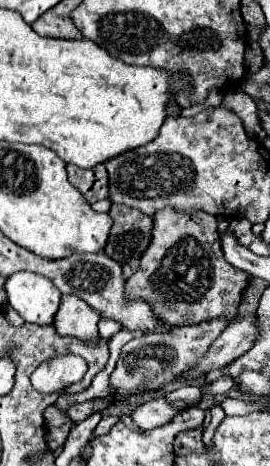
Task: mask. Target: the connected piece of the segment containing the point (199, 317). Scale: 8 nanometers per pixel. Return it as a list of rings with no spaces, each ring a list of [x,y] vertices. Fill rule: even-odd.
[[[164,208],[154,214],[152,240],[150,240],[150,246],[144,250],[144,256],[140,258],[138,272],[134,272],[126,280],[126,298],[128,300],[140,298],[148,302],[152,306],[154,316],[172,328],[192,326],[192,324],[208,322],[214,318],[224,318],[228,322],[234,322],[238,318],[238,306],[248,282],[250,282],[250,276],[246,272],[232,268],[224,260],[218,222],[214,216],[208,216],[206,212],[198,212],[190,216],[190,214],[178,214],[172,208]]]

